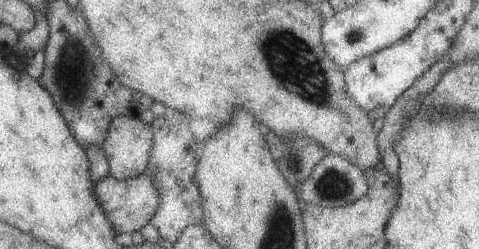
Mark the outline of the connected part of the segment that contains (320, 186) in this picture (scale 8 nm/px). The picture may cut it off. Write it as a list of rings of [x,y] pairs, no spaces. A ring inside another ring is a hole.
[[[327,153],[312,169],[312,173],[300,181],[300,187],[294,189],[298,191],[296,197],[308,205],[316,207],[334,208],[345,206],[356,199],[364,196],[366,193],[366,178],[362,175],[363,171],[348,163],[343,157],[338,157],[334,153]]]

